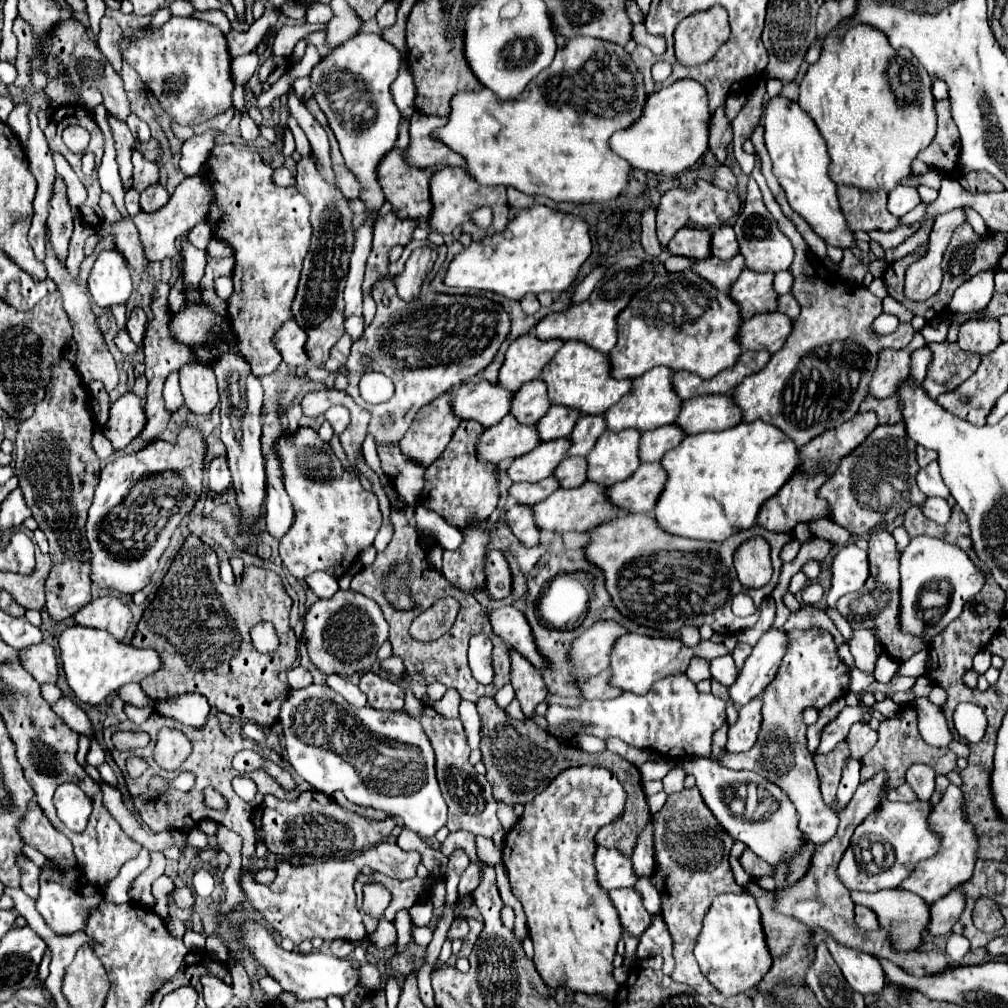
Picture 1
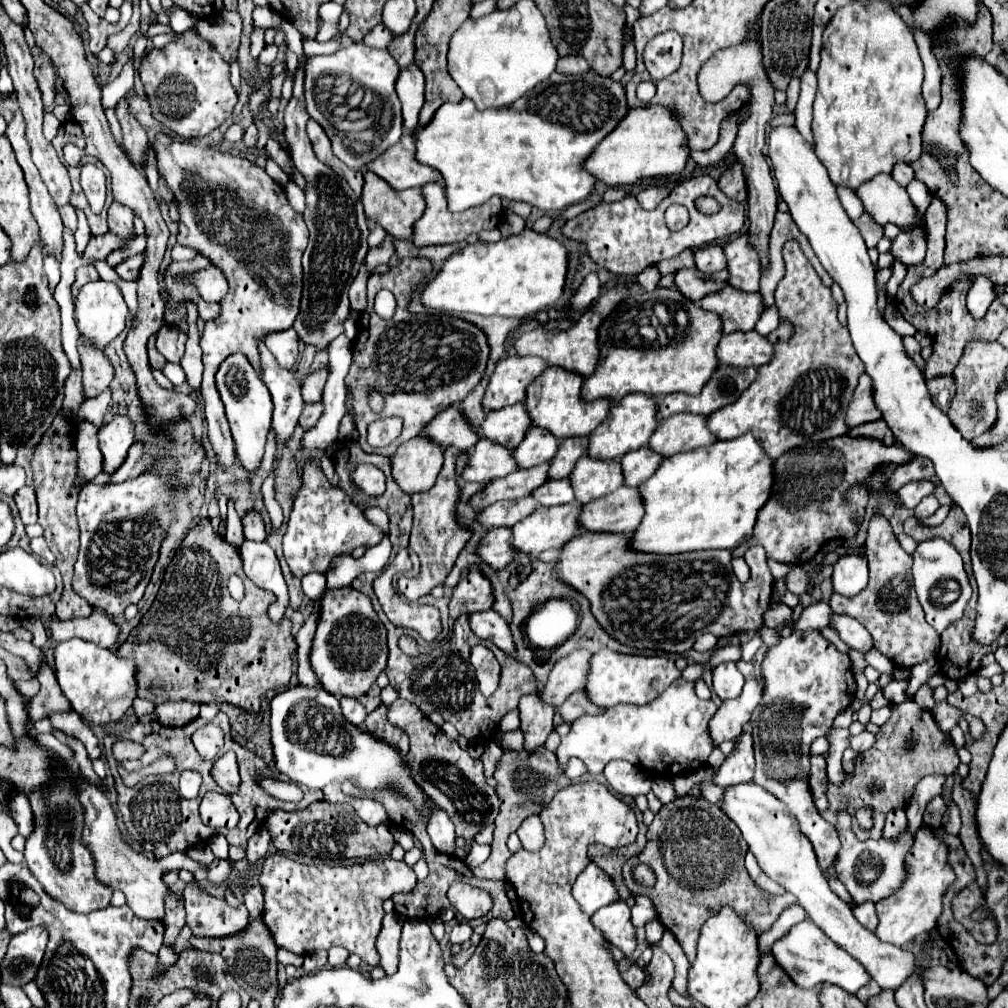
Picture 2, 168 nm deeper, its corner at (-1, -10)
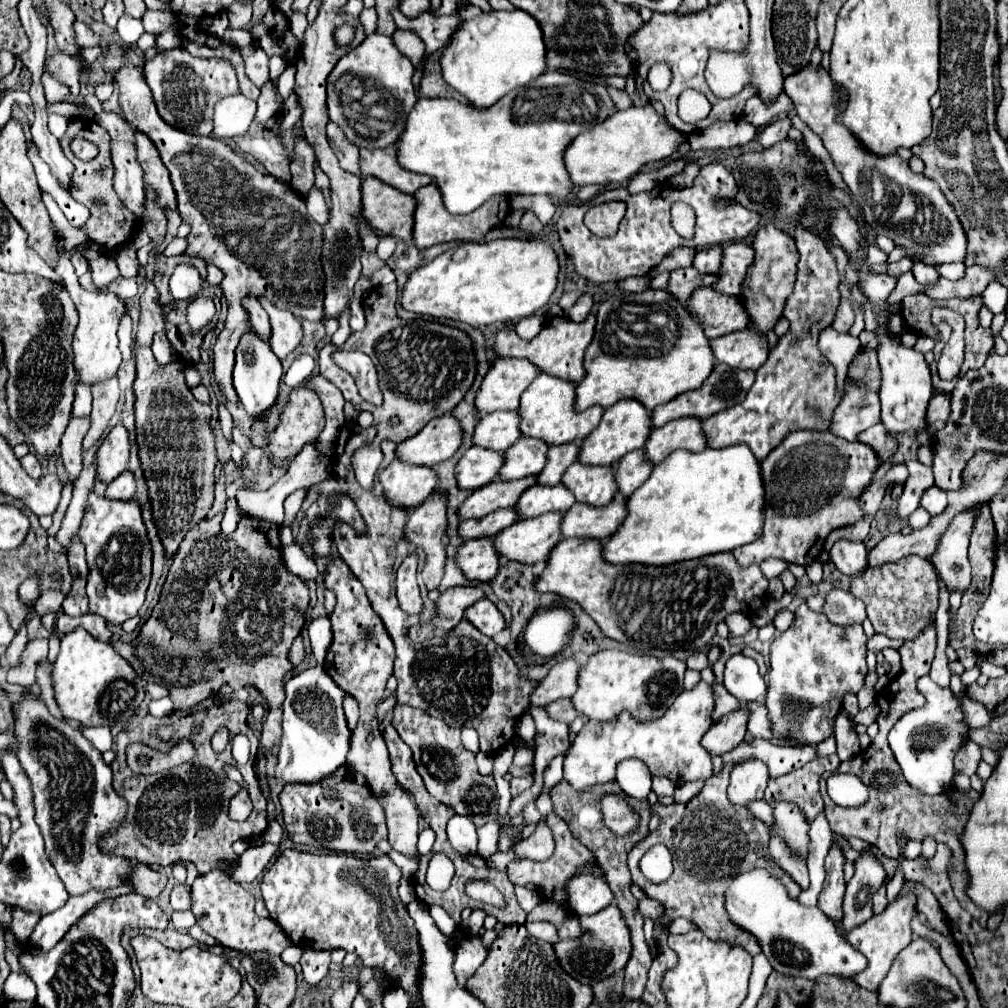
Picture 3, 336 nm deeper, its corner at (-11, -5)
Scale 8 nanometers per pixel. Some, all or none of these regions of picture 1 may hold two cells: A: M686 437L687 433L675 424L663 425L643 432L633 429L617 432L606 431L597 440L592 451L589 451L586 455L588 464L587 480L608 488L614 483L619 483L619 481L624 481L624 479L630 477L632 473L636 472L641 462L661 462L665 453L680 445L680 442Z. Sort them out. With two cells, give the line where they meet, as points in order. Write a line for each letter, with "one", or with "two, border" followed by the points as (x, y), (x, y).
A: two, border (641, 432), (638, 443), (638, 453), (641, 461)

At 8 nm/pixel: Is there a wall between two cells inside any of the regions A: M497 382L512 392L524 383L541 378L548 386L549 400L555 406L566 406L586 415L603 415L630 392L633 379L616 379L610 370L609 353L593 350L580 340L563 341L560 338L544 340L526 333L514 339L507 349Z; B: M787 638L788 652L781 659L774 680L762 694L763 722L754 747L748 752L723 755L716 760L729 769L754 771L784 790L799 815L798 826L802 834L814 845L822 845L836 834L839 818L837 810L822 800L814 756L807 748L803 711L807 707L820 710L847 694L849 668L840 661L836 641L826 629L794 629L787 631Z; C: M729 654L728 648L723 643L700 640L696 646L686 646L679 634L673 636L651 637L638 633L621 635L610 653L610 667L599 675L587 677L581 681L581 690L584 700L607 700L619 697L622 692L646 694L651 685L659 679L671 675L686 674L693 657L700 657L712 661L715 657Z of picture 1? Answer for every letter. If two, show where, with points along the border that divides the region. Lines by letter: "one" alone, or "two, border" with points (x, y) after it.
A: two, border (564, 342), (552, 356), (552, 359), (540, 371), (541, 377)
B: one
C: two, border (610, 668), (611, 682), (623, 691)

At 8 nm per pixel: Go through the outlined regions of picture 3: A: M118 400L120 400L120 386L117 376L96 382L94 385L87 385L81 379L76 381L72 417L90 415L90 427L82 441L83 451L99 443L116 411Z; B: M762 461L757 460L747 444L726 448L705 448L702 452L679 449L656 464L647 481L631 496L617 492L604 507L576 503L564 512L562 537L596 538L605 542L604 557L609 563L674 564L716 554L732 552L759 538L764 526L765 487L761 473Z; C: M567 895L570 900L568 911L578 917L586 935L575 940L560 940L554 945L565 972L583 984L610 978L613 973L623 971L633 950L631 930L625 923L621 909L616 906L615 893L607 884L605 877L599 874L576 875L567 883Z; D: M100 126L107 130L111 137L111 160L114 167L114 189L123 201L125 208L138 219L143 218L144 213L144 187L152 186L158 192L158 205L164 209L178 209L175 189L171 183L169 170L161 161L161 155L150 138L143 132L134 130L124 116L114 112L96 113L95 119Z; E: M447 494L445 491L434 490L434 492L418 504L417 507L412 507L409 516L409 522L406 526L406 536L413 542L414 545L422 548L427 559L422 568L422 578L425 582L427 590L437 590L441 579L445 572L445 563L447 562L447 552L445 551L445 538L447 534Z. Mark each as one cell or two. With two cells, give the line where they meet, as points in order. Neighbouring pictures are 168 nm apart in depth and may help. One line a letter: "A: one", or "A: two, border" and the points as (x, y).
A: two, border (90, 385), (91, 400), (90, 414)
B: two, border (628, 497), (625, 505), (626, 515), (623, 521), (605, 542)
C: two, border (614, 903), (610, 903), (592, 914), (580, 915), (578, 917)
D: two, border (135, 130), (133, 134), (136, 158), (142, 169), (142, 179), (145, 185)
E: one

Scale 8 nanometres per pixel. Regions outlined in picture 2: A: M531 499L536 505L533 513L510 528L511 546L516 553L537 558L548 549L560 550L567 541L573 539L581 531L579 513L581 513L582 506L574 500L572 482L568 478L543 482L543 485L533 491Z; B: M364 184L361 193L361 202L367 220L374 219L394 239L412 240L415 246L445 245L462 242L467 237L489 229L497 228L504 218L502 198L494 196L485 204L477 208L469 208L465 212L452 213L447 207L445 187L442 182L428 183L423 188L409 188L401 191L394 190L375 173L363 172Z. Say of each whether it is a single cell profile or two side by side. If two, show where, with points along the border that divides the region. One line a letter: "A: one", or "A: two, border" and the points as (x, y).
A: two, border (574, 500), (552, 506), (536, 505)
B: two, border (421, 188), (425, 206), (424, 210), (412, 224), (412, 239)

